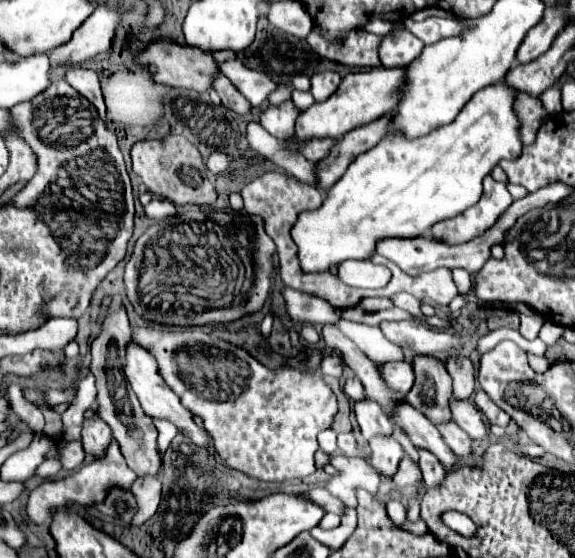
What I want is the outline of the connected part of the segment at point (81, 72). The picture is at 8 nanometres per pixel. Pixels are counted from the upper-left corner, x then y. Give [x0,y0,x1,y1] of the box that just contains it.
[65,66,105,120]

